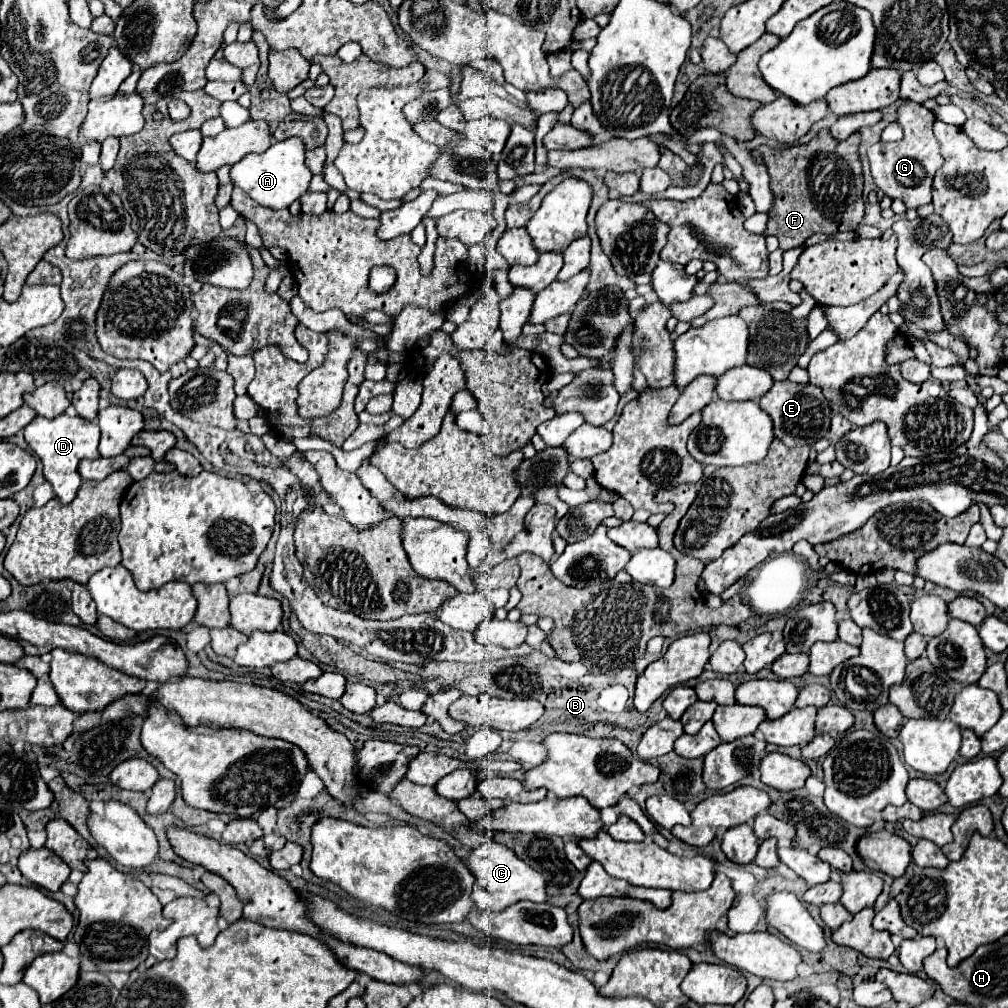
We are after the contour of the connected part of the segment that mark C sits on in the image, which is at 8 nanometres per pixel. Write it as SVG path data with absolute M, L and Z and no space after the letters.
M488 841L488 843L480 845L478 849L472 851L472 855L464 863L476 875L472 899L478 903L480 911L500 913L500 911L504 911L506 907L510 907L510 905L514 905L518 901L530 900L534 901L534 903L548 901L546 879L542 877L542 873L528 867L522 859L518 859L508 847L504 847L500 843Z

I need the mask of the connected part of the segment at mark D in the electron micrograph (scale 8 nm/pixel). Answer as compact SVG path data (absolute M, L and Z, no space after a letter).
M66 413L54 417L54 419L42 419L36 417L26 429L24 439L28 447L40 457L44 465L44 477L52 485L54 495L60 499L60 503L70 503L76 497L76 491L82 483L78 475L78 463L82 459L98 459L98 441L100 441L100 429L94 421L86 421L82 417L68 417Z

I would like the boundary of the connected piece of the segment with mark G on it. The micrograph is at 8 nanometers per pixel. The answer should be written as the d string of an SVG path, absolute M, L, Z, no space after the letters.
M906 101L898 109L898 123L904 129L904 139L898 143L874 143L868 149L868 161L870 161L870 175L880 191L888 195L890 199L900 199L906 207L918 209L926 203L930 203L930 185L934 179L934 173L942 167L942 155L938 149L938 141L934 141L932 125L936 117L930 109L924 109L920 103Z

